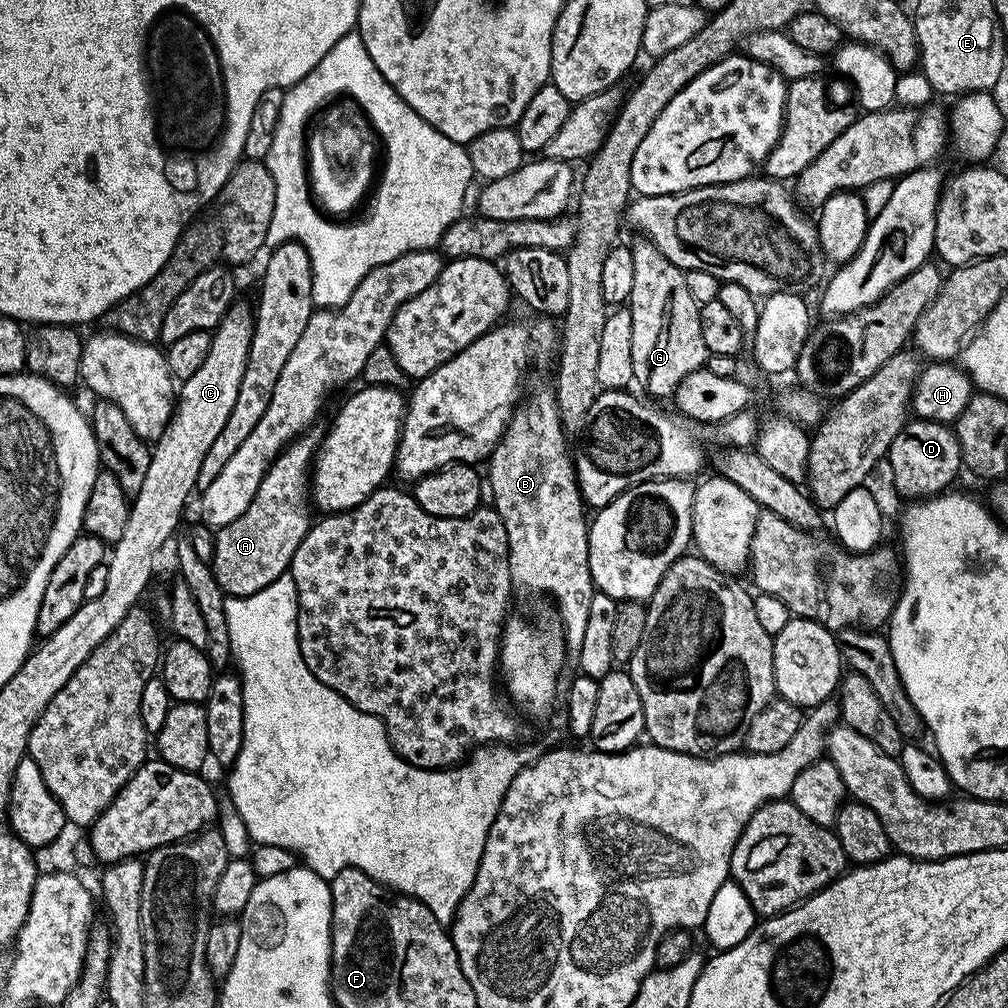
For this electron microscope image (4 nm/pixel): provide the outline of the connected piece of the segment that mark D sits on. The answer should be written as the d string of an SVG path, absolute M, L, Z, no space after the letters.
M912 418L905 423L886 455L886 464L892 467L892 484L900 496L909 496L909 501L923 500L938 496L951 489L956 475L962 472L960 443L955 431L949 425L933 420Z

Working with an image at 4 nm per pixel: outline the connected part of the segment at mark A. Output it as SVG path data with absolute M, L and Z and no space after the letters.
M312 434L297 436L266 470L258 494L254 494L254 502L250 502L234 522L215 533L210 565L218 586L228 596L254 594L291 569L294 554L314 523L310 473L317 447L317 437L312 437Z

